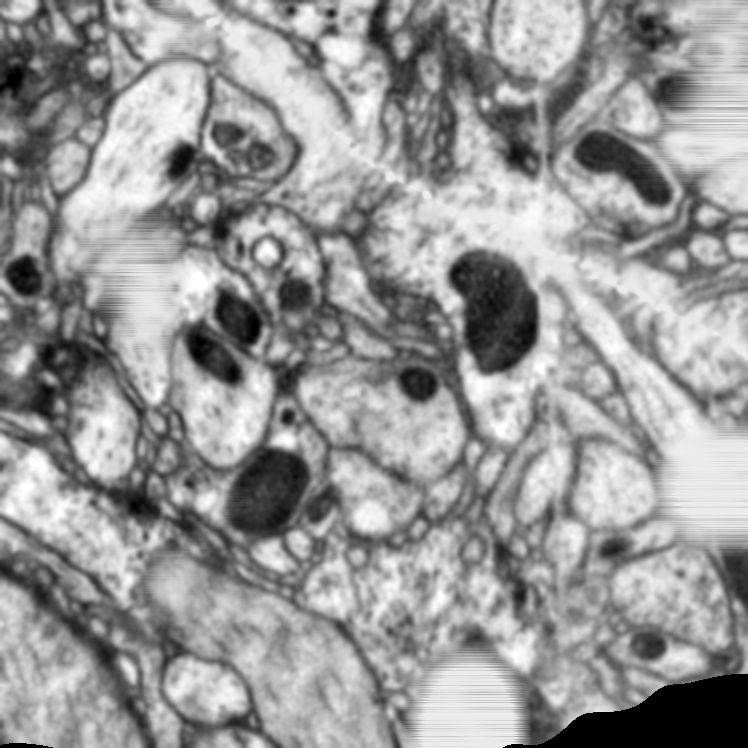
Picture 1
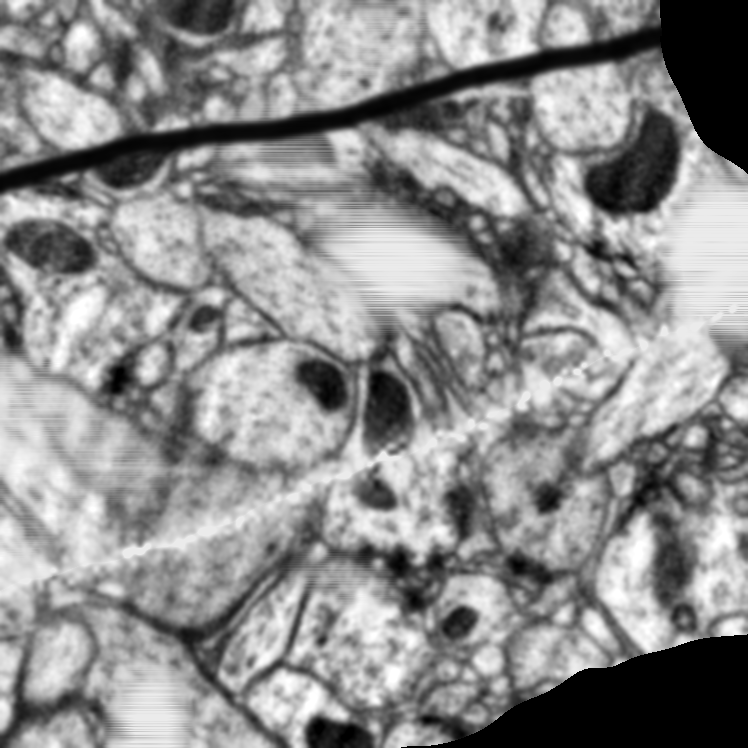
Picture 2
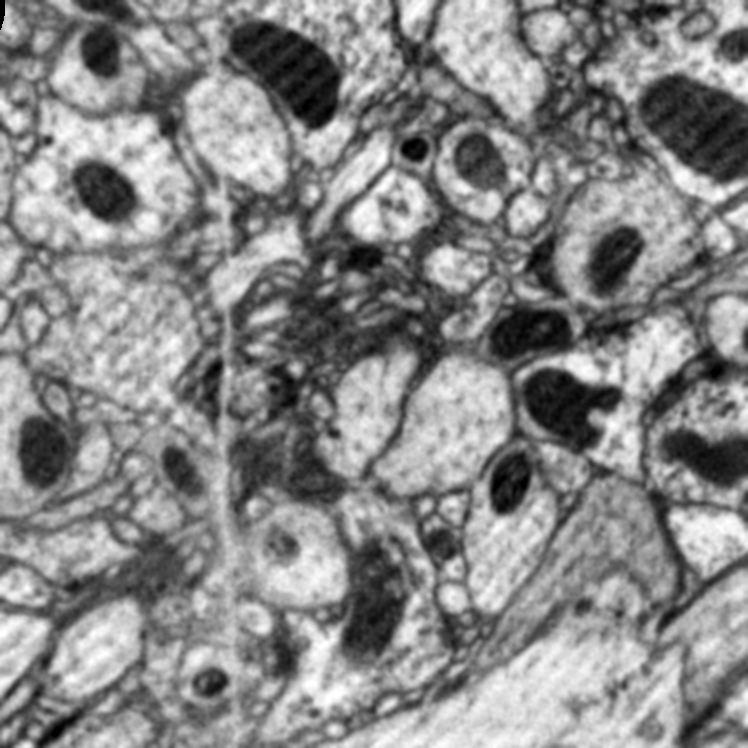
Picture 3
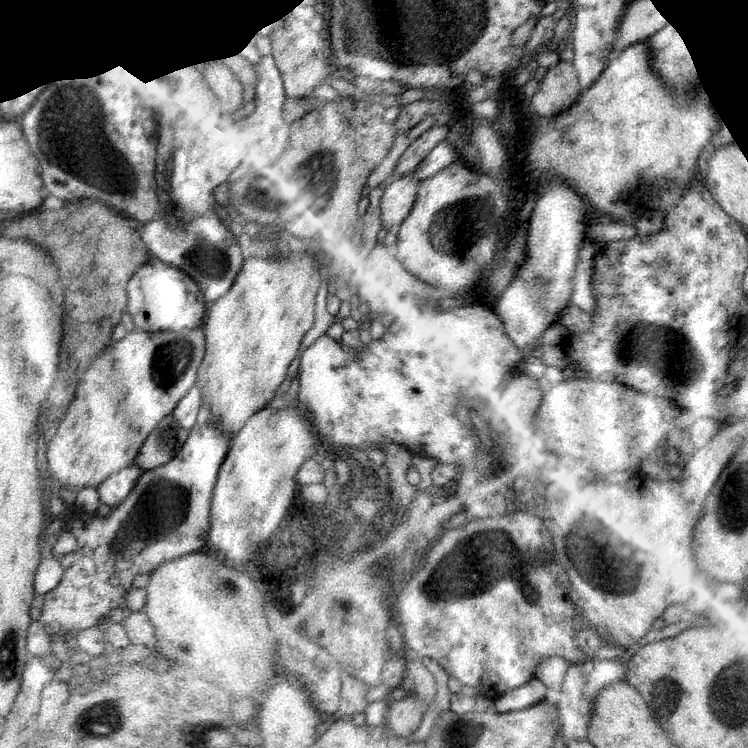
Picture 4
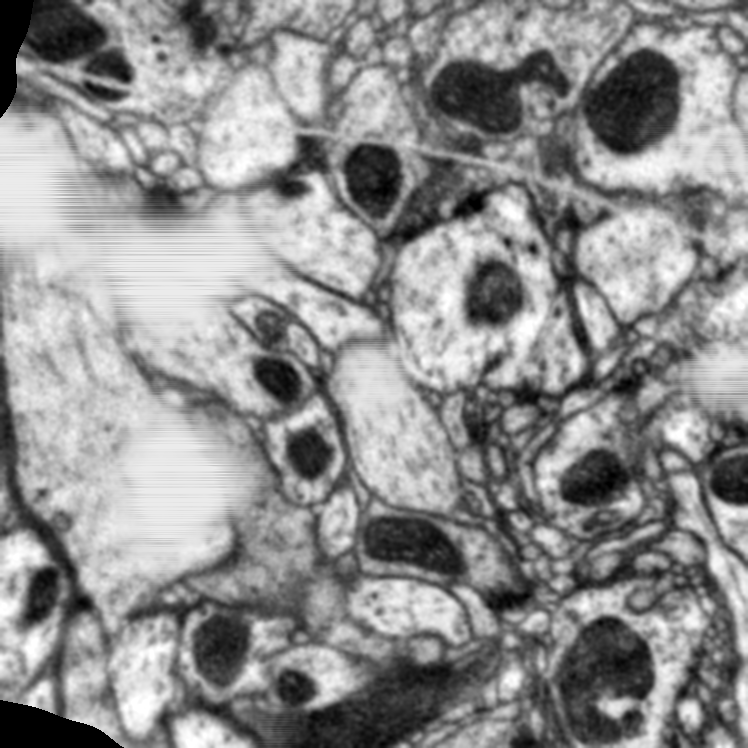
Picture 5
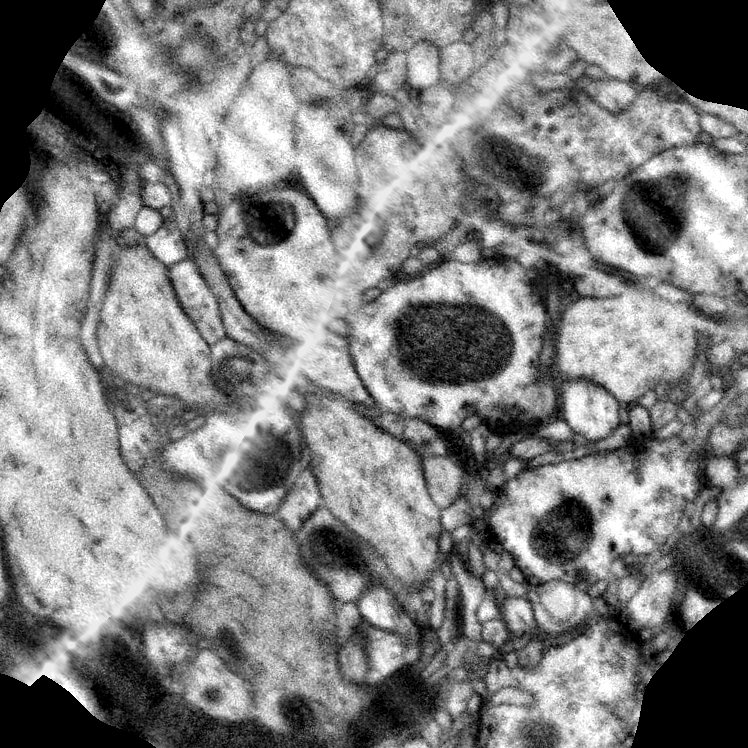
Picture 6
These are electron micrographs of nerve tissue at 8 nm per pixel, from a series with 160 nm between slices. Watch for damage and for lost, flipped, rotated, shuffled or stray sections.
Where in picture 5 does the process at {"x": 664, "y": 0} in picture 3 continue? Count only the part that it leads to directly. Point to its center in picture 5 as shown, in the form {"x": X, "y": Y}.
{"x": 690, "y": 711}

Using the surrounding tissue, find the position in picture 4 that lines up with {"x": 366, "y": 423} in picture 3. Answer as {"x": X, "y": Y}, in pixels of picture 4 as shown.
{"x": 269, "y": 442}

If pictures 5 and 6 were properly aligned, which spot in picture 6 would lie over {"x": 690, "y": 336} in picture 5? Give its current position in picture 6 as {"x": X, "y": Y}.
{"x": 685, "y": 414}

